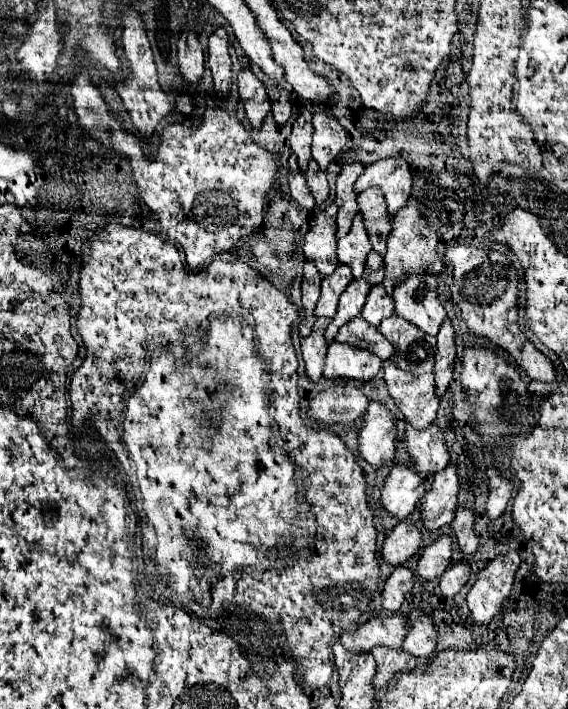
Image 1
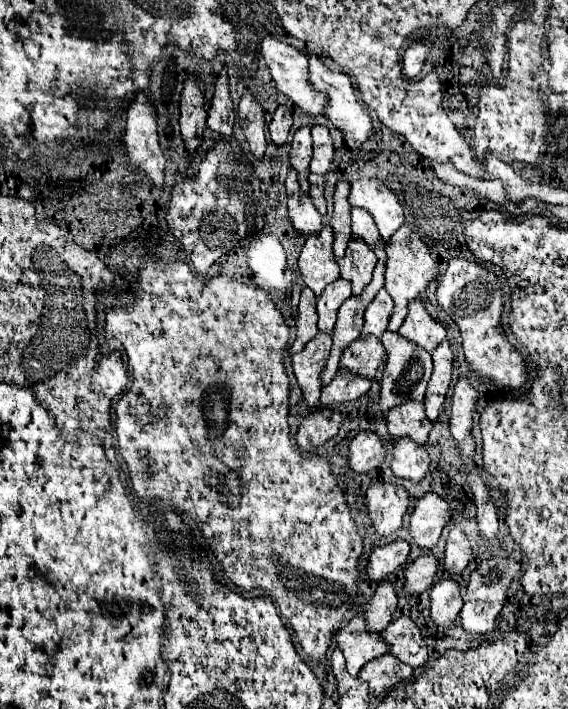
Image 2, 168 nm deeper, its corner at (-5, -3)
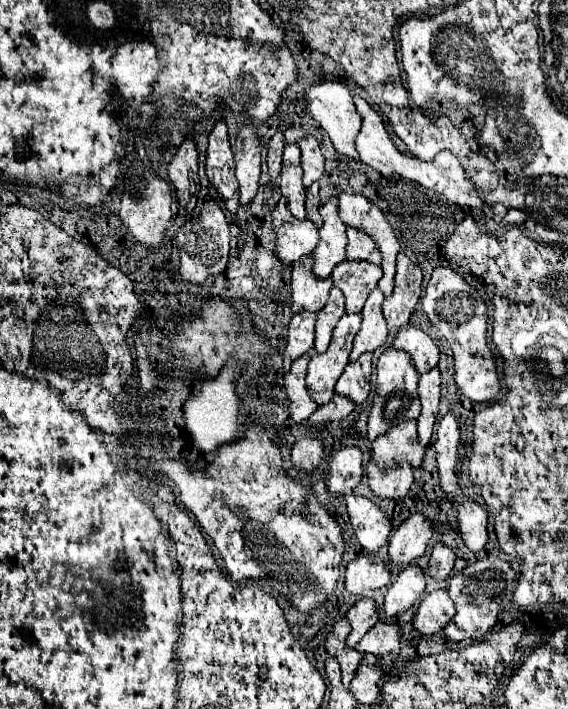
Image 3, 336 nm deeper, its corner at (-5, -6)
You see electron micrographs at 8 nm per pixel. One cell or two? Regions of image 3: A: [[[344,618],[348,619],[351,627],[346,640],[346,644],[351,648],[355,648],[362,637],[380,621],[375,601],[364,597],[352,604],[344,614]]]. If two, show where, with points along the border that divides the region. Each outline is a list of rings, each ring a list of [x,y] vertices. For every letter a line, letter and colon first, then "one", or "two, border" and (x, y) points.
A: one

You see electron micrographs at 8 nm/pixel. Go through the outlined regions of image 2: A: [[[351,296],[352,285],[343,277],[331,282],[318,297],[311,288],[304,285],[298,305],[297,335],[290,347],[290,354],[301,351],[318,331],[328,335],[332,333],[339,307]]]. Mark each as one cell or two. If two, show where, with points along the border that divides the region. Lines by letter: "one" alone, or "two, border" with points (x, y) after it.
A: two, border (318, 297), (315, 304), (318, 330)

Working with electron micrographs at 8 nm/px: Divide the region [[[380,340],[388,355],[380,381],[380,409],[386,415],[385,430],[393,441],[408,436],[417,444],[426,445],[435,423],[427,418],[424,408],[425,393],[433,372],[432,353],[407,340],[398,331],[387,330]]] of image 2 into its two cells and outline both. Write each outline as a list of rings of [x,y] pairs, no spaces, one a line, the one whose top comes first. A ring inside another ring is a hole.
[[[387,330],[380,336],[380,340],[388,355],[380,381],[380,409],[386,415],[395,405],[403,404],[403,401],[424,401],[433,372],[433,357],[431,352],[407,340],[398,331]]]
[[[412,399],[395,405],[387,412],[385,430],[388,431],[390,439],[393,441],[402,436],[408,436],[417,444],[426,445],[434,423],[427,418],[424,401]]]

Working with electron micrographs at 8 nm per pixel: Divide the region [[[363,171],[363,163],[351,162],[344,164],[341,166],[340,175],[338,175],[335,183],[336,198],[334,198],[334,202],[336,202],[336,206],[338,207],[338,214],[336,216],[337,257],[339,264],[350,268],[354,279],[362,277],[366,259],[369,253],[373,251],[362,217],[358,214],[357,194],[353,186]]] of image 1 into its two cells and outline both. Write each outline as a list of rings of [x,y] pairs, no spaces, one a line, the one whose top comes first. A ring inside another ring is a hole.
[[[351,162],[341,166],[340,175],[336,179],[336,206],[338,214],[336,216],[336,238],[342,238],[350,232],[352,220],[358,214],[357,194],[354,189],[354,182],[364,171],[364,164]]]
[[[359,214],[352,220],[352,228],[346,236],[337,238],[337,257],[339,264],[350,268],[354,279],[362,277],[366,259],[373,251],[367,236],[364,222]]]

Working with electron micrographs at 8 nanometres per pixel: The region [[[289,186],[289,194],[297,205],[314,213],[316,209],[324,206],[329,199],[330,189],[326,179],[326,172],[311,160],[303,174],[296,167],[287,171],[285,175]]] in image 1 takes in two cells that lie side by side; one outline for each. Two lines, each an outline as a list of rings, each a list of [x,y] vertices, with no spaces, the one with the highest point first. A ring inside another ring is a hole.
[[[311,160],[304,173],[308,190],[314,197],[318,208],[324,206],[329,199],[330,189],[326,179],[326,172],[320,170],[320,167]]]
[[[292,167],[292,171],[287,171],[285,177],[288,181],[287,185],[289,186],[289,194],[292,196],[292,200],[296,201],[296,204],[306,209],[306,211],[314,213],[318,207],[314,197],[308,190],[304,174],[296,167]]]

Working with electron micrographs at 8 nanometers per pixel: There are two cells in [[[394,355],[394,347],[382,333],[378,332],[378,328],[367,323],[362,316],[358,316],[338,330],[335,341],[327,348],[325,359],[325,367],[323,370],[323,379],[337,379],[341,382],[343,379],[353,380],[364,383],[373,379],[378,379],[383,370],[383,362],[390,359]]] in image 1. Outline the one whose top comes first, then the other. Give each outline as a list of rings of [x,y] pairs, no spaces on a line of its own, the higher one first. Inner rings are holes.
[[[358,316],[338,330],[335,340],[338,343],[352,344],[357,349],[366,349],[367,352],[374,353],[382,362],[390,359],[394,355],[394,347],[378,328],[367,323],[362,316]]]
[[[333,341],[327,348],[323,379],[343,379],[364,383],[373,379],[378,379],[383,370],[383,362],[374,353],[367,352],[366,349],[357,349],[352,344],[338,343]]]

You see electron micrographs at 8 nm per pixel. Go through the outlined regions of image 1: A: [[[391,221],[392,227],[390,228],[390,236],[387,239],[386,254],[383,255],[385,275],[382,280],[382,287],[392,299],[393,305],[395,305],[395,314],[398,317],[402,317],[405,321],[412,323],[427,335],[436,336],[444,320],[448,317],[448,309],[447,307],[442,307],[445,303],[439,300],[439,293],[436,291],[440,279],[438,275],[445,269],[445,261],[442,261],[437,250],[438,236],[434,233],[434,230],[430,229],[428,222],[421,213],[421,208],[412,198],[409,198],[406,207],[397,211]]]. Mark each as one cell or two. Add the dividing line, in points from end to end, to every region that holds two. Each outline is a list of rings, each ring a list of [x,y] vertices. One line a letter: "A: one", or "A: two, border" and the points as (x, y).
A: two, border (437, 275), (426, 272), (409, 273), (393, 289), (392, 298)

